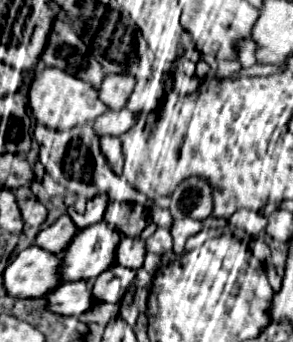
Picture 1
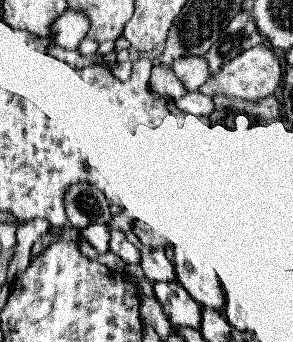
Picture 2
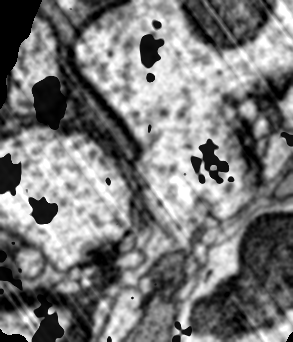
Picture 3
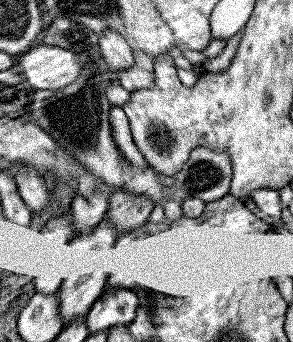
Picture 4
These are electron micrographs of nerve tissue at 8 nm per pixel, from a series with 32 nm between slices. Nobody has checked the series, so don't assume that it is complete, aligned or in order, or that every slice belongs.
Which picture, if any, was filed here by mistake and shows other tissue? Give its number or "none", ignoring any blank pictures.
3

